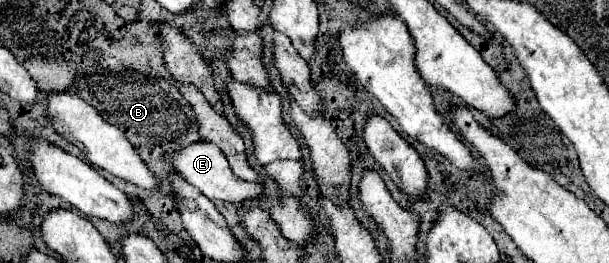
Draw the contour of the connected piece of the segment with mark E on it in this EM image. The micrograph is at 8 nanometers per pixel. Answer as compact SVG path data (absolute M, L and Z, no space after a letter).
M194 142L190 146L178 148L178 150L170 150L166 152L164 160L168 164L172 164L178 174L192 186L196 186L206 198L210 198L212 202L216 200L224 200L224 202L244 202L246 198L256 198L262 194L262 188L254 182L246 182L242 178L238 178L232 170L230 164L226 160L226 156L222 154L222 150L214 144L208 142Z

